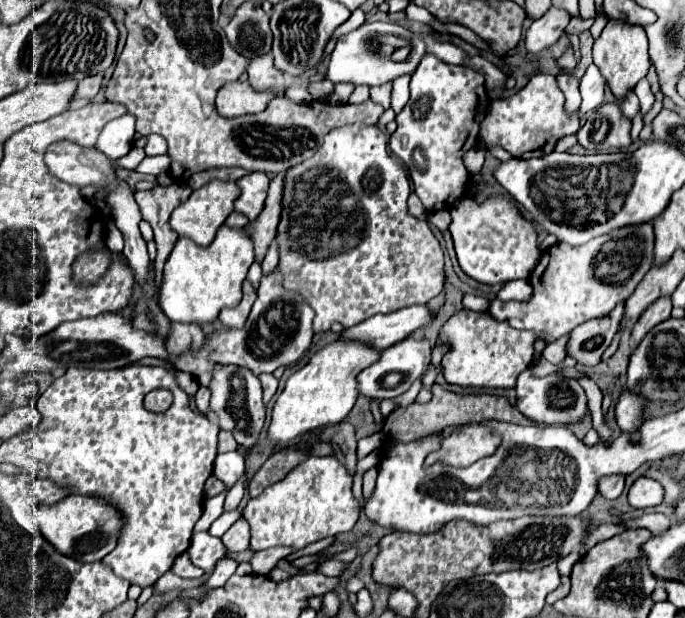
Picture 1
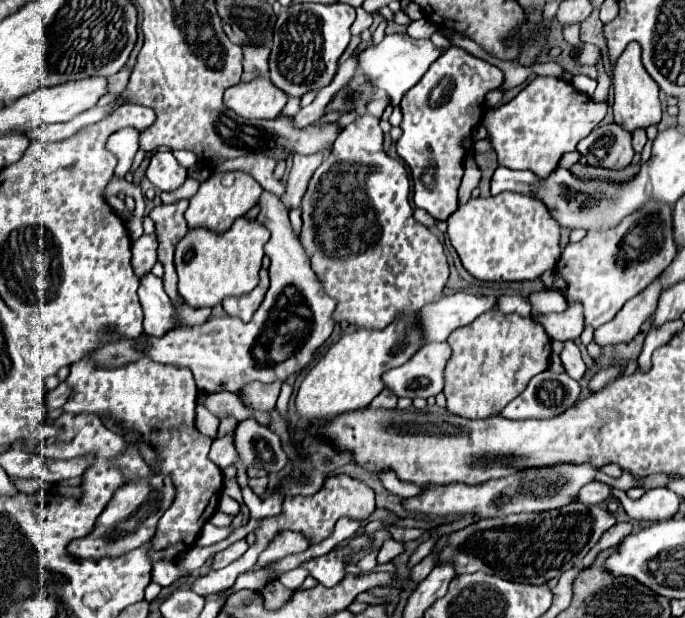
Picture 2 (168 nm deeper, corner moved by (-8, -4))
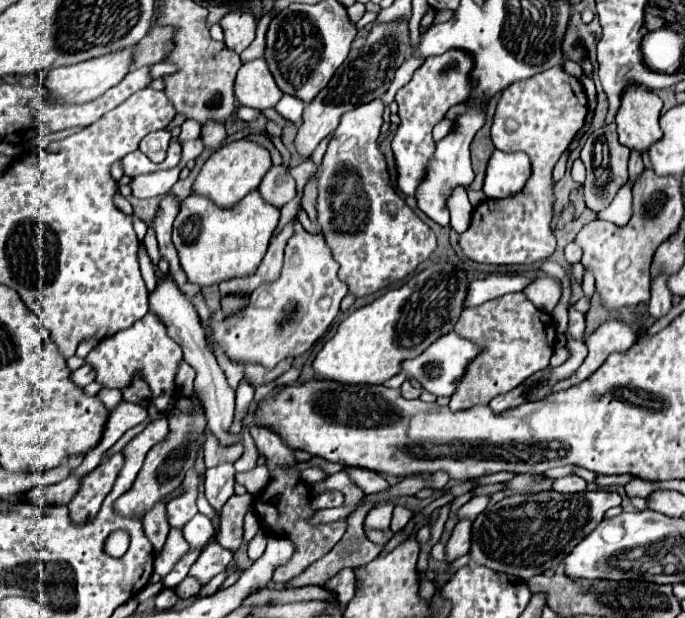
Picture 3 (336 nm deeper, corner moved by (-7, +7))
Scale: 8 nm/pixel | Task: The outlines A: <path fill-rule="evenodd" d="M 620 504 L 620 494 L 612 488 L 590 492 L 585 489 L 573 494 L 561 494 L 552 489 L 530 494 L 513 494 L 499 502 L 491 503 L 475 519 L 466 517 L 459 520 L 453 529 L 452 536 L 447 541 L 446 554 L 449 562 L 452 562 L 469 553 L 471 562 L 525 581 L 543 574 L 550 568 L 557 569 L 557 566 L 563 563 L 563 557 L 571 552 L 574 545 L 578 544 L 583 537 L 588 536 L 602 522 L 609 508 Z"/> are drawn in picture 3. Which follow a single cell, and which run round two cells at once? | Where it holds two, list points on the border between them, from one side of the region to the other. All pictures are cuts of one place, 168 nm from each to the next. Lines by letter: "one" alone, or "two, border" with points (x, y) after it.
A: two, border (473, 519), (471, 536), (469, 552)

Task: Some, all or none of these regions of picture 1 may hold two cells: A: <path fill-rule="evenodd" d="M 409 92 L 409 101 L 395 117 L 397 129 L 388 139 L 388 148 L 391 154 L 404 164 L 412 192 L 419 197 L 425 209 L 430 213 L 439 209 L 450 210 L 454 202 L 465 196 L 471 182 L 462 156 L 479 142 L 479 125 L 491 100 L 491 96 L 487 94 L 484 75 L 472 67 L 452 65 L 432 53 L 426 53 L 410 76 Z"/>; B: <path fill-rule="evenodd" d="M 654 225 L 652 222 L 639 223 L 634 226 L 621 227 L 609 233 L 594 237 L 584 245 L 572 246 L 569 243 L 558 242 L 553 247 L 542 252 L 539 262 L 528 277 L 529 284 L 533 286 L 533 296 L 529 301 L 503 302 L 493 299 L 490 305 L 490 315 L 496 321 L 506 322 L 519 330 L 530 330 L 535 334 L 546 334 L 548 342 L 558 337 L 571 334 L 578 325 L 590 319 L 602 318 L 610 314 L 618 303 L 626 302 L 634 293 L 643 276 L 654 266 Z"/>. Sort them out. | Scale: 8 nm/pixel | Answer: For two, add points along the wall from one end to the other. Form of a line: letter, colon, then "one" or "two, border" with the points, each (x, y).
A: one
B: one

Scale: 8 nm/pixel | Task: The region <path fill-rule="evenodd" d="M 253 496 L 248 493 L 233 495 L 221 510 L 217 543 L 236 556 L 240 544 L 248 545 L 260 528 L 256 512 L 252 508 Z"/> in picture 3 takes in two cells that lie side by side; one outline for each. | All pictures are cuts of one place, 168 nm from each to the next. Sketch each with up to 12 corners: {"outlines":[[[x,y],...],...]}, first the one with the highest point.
{"outlines":[[[248,493],[233,495],[221,510],[217,543],[236,556],[243,543]],[[252,505],[244,515],[242,541],[250,543],[260,528]]]}

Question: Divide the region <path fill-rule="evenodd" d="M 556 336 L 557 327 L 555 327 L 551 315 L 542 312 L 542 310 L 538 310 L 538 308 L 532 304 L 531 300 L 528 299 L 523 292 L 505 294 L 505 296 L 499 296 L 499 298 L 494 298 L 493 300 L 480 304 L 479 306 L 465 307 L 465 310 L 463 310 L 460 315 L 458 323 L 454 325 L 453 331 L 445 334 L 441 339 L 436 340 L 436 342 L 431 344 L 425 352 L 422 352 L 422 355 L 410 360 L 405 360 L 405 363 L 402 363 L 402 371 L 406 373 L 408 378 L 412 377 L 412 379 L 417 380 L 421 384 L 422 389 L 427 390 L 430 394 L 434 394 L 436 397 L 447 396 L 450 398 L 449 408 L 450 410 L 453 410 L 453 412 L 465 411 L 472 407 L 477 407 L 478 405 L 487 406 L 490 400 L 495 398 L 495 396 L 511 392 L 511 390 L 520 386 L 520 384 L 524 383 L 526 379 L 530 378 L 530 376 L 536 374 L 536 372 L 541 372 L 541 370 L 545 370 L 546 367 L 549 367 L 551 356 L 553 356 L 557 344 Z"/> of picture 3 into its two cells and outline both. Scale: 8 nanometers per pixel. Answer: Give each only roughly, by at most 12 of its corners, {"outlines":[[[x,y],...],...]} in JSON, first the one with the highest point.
{"outlines":[[[523,292],[465,307],[481,345],[453,412],[487,406],[549,367],[551,315]],[[449,332],[402,371],[451,398],[481,345]]]}

